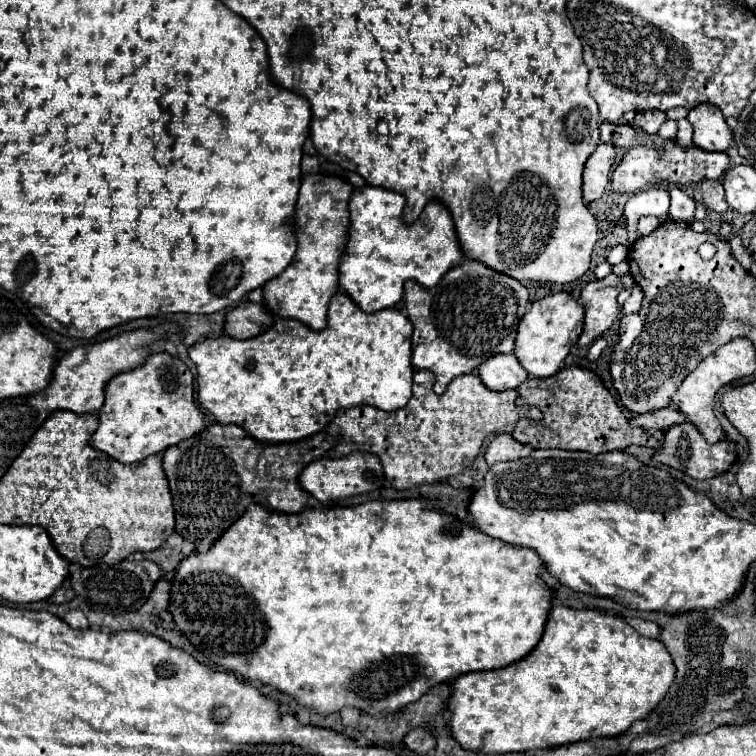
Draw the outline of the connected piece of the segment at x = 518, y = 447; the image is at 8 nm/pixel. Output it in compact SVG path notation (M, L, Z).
M496 435L488 449L486 449L486 463L492 467L494 463L500 461L516 461L516 459L524 459L524 455L528 457L532 453L530 445L518 443L512 435Z

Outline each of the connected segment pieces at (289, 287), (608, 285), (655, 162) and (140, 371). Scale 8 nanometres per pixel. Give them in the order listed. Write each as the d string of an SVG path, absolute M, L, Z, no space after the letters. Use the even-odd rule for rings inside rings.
M306 175L296 203L298 249L292 263L280 277L264 285L264 303L278 317L292 317L312 329L326 327L326 315L332 295L338 291L338 265L348 243L348 201L354 187L330 175Z
M610 273L604 279L590 281L582 293L580 299L586 309L584 317L584 331L578 339L578 345L590 345L598 335L602 335L618 317L620 305L616 301L616 295L624 289L624 279Z
M668 139L662 147L656 145L632 147L612 173L612 189L616 193L634 193L654 185L660 187L668 183L686 185L686 183L698 183L702 179L720 179L728 167L730 167L730 157L726 153L704 151L696 145L682 147L678 139Z
M166 351L152 353L140 367L120 373L106 385L106 403L100 409L100 425L92 435L92 447L108 453L120 463L138 463L152 453L200 433L206 415L194 401L194 387L186 363Z

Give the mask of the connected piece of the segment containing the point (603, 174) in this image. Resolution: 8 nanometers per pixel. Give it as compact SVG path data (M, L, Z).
M600 143L596 151L588 157L584 165L584 185L582 185L586 205L604 195L614 159L616 159L616 151L608 143Z

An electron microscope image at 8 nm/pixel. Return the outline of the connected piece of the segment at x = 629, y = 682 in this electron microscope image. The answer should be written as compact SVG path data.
M556 605L550 609L538 645L520 661L502 669L464 673L452 683L450 731L470 751L522 753L552 749L590 737L618 737L638 719L644 719L668 693L676 667L660 639L640 637L622 617L596 609L572 609Z

